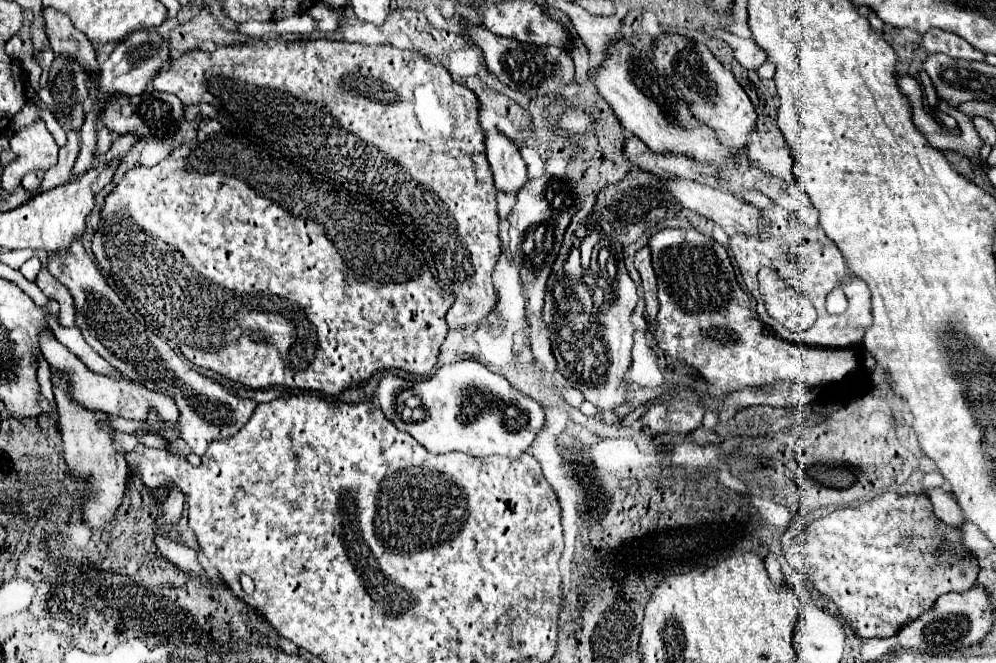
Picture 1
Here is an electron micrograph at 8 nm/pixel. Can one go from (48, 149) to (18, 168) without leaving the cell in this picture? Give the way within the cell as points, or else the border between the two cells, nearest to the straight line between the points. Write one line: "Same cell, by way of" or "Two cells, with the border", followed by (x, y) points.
Same cell, by way of (32, 155)

